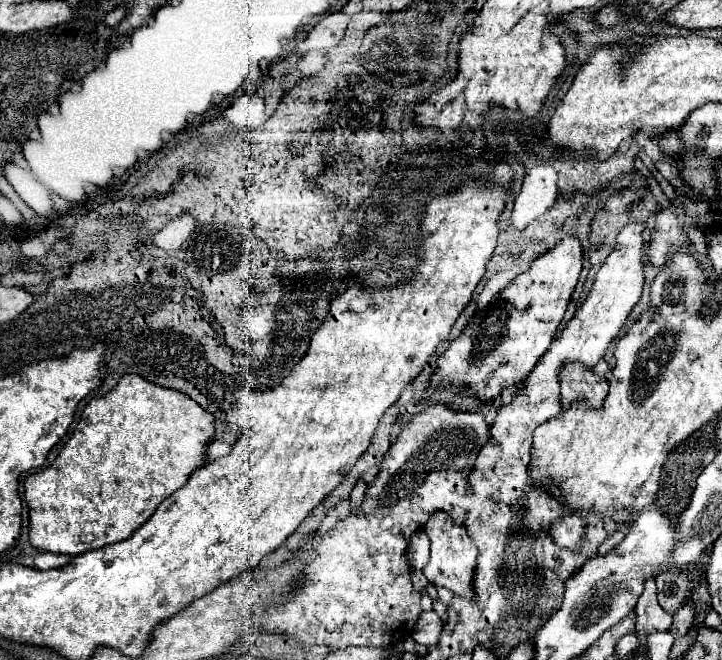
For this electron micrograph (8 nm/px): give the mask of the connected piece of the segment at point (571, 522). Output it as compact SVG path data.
M568 517L564 521L558 521L552 525L550 535L554 537L554 541L570 551L578 551L580 549L580 539L582 539L582 527L584 523L578 517Z

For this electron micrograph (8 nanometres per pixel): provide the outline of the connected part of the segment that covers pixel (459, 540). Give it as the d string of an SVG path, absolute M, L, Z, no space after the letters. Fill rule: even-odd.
M436 511L422 527L422 531L428 535L432 543L432 555L428 565L424 567L426 579L432 581L436 587L452 589L460 597L470 597L470 577L474 573L474 561L478 557L478 549L466 531L466 525L456 523L446 511Z

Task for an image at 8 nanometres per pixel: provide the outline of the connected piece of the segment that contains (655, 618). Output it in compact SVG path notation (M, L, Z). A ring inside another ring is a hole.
M656 573L644 581L644 591L638 597L636 603L636 615L638 615L638 629L636 635L638 639L646 639L646 635L654 631L668 631L672 625L672 615L668 615L656 599Z

